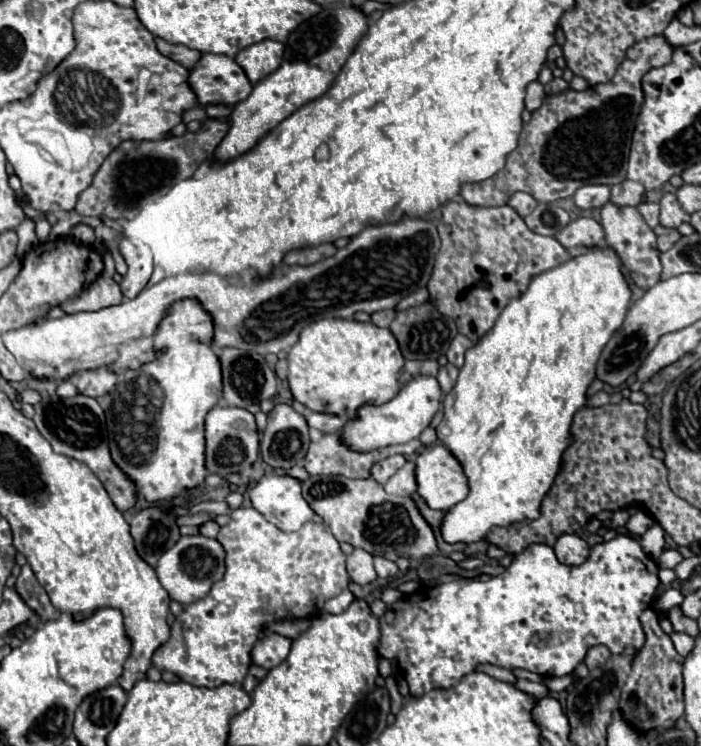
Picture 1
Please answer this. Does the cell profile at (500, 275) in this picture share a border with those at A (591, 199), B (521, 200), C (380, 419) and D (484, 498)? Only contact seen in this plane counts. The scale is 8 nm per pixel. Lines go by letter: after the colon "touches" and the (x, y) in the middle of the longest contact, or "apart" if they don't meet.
A: apart
B: touches (514, 211)
C: apart
D: touches (518, 296)

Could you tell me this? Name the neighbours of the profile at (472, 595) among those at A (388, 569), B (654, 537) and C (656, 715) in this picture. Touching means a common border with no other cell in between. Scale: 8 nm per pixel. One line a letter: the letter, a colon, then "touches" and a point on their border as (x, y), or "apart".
A: apart
B: touches (643, 550)
C: touches (642, 628)

